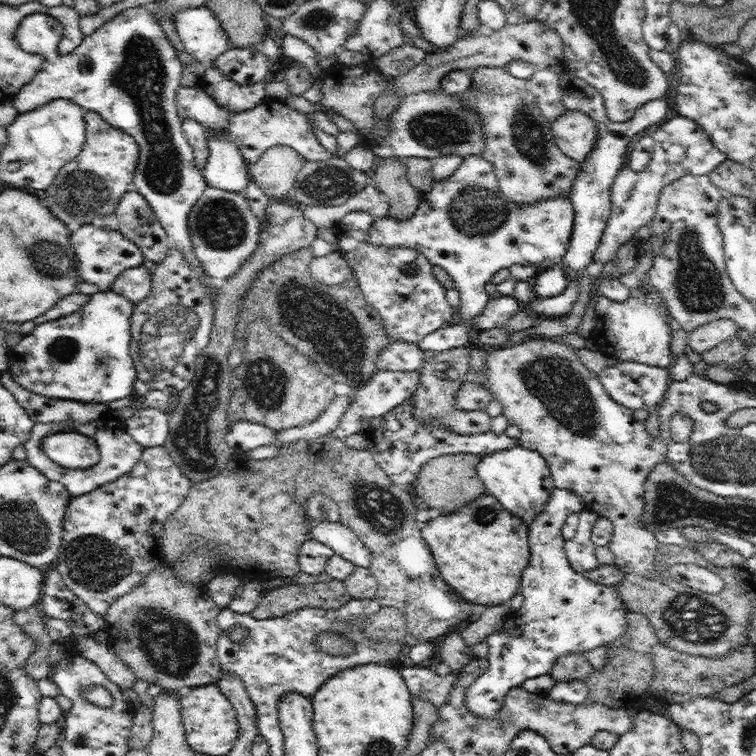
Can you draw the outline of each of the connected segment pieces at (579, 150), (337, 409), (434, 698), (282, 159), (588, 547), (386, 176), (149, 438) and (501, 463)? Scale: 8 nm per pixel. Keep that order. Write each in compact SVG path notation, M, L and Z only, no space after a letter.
M566 110L552 123L552 133L558 149L579 164L586 161L598 139L594 122L574 110Z
M351 394L335 395L335 399L326 407L326 410L310 424L304 426L293 426L288 430L281 430L276 435L276 441L279 445L297 442L298 440L310 441L321 436L331 434L338 426L342 415L349 409L353 402Z
M425 665L404 667L400 670L412 696L423 696L426 701L440 708L448 702L448 697L455 685L457 673L451 672L440 676Z
M272 146L248 168L251 180L256 181L272 200L281 200L289 195L305 163L306 160L290 146Z
M586 508L579 512L579 523L576 534L565 541L565 554L570 567L579 575L595 572L599 568L595 544L591 541L592 527L599 516Z
M399 158L386 159L371 171L372 184L390 203L388 218L406 222L418 210L422 193L408 180L408 170Z
M144 408L136 410L134 415L125 421L126 432L144 447L162 446L169 433L169 415L157 408Z
M520 445L481 455L476 472L486 487L486 493L492 494L506 510L525 523L532 522L544 510L551 491L555 489L546 460L539 452Z

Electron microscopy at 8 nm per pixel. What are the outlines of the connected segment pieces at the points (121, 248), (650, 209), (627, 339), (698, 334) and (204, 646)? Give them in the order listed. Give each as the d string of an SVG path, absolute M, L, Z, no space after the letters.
M97 222L83 225L76 233L69 236L69 241L80 262L79 277L90 284L96 284L101 291L109 291L119 272L142 265L142 258L144 258L138 246L124 237L120 231L115 228L98 226Z
M679 115L668 120L652 137L655 144L646 170L636 172L630 170L626 164L615 176L611 186L611 213L593 261L600 261L605 265L614 258L621 244L633 238L640 228L650 226L657 211L659 196L667 184L678 180L684 174L709 175L727 160L726 154L722 154L712 145L708 134L694 120L684 116Z
M643 281L640 290L624 301L618 302L599 295L595 314L596 325L591 333L592 345L600 353L620 362L636 362L666 370L674 365L670 351L671 318L661 294L649 281Z
M730 319L712 321L699 326L687 339L688 351L705 353L717 344L736 337L738 329L739 326Z
M164 559L154 570L142 580L138 588L130 590L122 598L114 600L106 614L106 632L114 652L134 672L137 679L149 684L157 684L163 689L176 692L183 686L197 687L217 683L222 677L220 661L217 655L219 627L218 614L221 609L208 596L205 586L194 586L188 582L180 582L173 572L173 567Z

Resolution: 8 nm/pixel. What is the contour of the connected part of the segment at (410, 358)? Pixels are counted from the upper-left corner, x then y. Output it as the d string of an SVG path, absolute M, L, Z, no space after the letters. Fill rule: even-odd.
M393 340L378 355L376 368L378 371L419 371L423 366L423 352L417 345L418 342Z

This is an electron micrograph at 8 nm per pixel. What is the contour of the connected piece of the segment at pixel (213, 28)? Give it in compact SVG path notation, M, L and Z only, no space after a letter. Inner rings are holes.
M207 6L180 10L173 24L185 51L205 65L210 65L230 48L221 22Z

